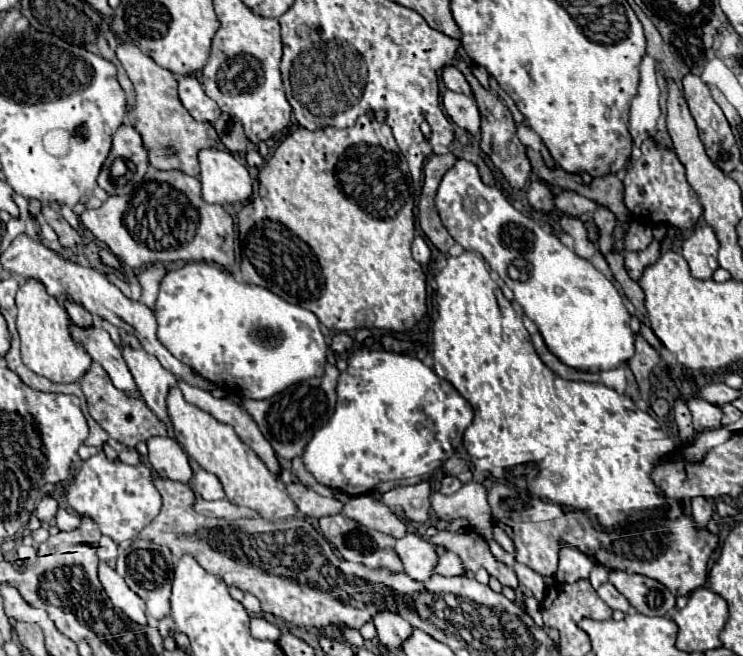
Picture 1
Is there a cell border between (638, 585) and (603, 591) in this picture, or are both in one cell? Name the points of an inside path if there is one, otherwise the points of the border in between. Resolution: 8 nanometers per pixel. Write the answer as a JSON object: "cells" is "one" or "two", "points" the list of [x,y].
{"cells":"two","points":[[608,582],[613,584],[616,590],[628,600],[632,610]]}

